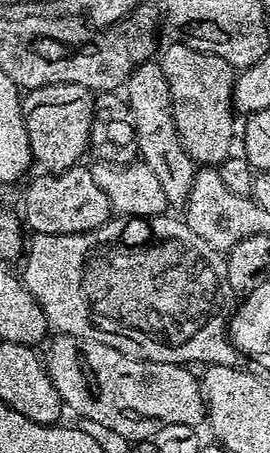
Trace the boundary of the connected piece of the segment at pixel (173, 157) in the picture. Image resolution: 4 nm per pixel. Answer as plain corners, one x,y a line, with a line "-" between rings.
150,59
137,66
129,74
123,86
123,93
126,93
124,96
127,98
127,113
133,122
133,130
137,136
140,160
149,165
151,171
155,171
170,206
184,206
191,195
195,162
189,158
179,139
179,131
175,127
173,118
173,100
169,94
169,84
160,64

